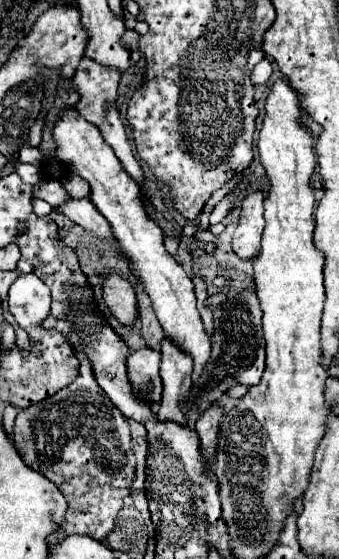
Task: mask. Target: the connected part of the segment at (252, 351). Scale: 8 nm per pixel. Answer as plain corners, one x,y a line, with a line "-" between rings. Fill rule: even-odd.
246,289
244,293
232,293
222,303
222,309
214,309
214,325
216,333
212,337
212,359
206,365
206,371
188,393
184,401
184,413
188,417
188,427
196,423
204,409
212,403
218,403
220,397
234,385
244,383
248,387
256,385
264,373
264,337
262,337
262,311
254,289

